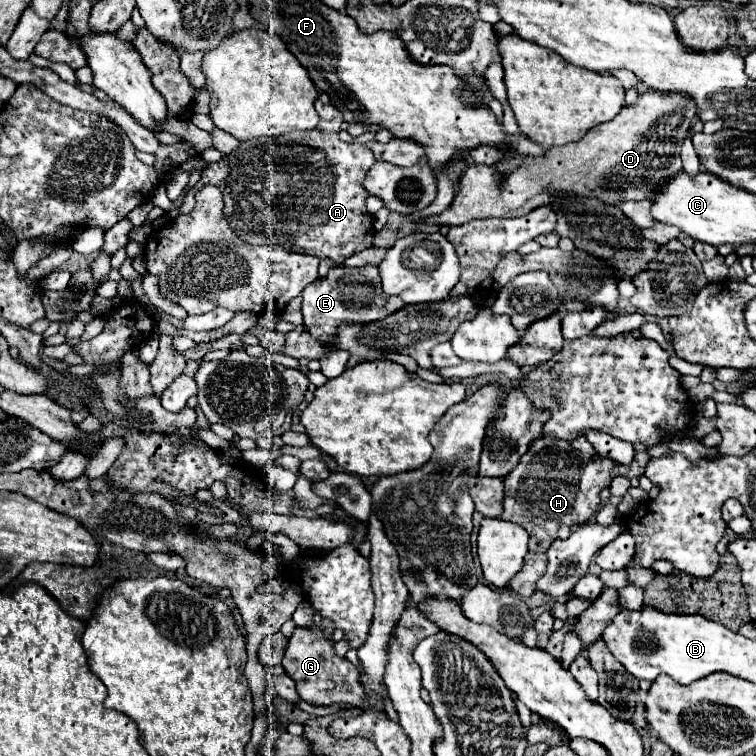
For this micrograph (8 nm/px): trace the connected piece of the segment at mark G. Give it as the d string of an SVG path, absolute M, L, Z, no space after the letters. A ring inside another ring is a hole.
M319 627L295 629L293 637L287 643L281 665L285 673L295 681L295 689L299 697L305 699L307 703L313 703L313 705L331 705L339 701L355 703L355 705L367 703L365 687L361 685L361 677L359 677L359 669L351 665L351 661L335 655L329 635L325 635Z

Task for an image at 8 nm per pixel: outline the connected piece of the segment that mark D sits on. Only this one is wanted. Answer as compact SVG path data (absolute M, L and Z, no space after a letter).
M649 89L633 103L619 111L619 115L607 123L591 129L579 143L551 147L543 157L525 155L525 161L513 157L509 161L501 161L499 165L469 165L469 169L461 175L455 199L447 211L441 215L429 217L429 223L441 225L461 225L471 219L487 219L487 217L521 217L541 205L547 205L551 199L551 191L567 191L583 197L597 197L605 203L619 201L639 201L651 199L655 193L655 185L663 185L667 177L675 177L675 173L683 171L681 167L681 145L689 137L693 121L697 117L695 103L687 93L663 93Z

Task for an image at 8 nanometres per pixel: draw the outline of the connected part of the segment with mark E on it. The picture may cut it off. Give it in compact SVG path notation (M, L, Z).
M333 267L329 269L327 279L315 281L303 289L303 325L305 329L319 341L333 341L337 335L337 327L347 325L367 325L381 321L383 317L403 309L403 301L399 297L387 297L381 289L379 271L375 267L349 269L349 267Z

